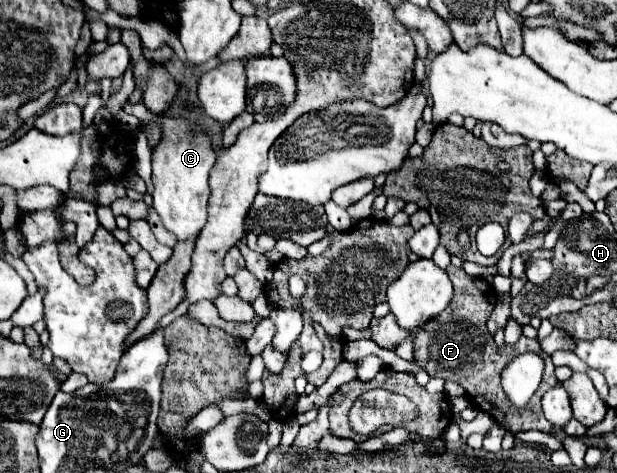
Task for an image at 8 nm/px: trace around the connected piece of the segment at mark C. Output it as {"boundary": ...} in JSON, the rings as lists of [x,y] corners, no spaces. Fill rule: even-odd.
{"boundary":[[[182,117],[164,119],[164,137],[152,151],[152,207],[162,219],[162,225],[176,237],[176,241],[196,241],[206,225],[208,203],[208,177],[216,161],[216,153],[210,147],[208,137],[196,133]]]}

